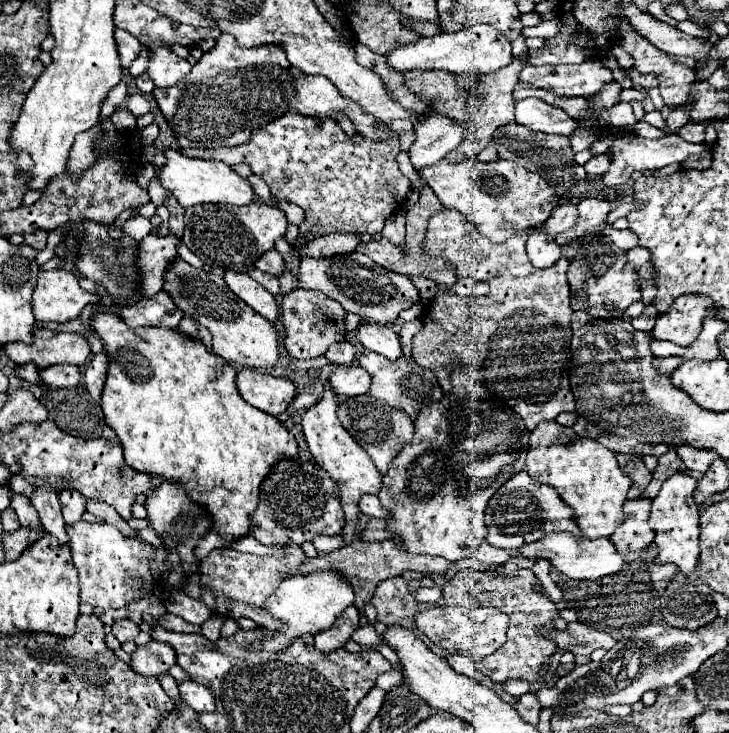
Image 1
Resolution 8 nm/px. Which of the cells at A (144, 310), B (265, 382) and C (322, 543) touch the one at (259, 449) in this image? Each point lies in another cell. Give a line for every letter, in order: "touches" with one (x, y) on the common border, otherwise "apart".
A: touches (130, 326)
B: touches (248, 402)
C: apart

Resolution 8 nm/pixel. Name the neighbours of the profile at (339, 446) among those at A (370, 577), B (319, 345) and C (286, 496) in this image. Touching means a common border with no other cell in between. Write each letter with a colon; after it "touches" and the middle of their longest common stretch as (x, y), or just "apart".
A: touches (353, 541)
B: apart
C: touches (338, 489)

